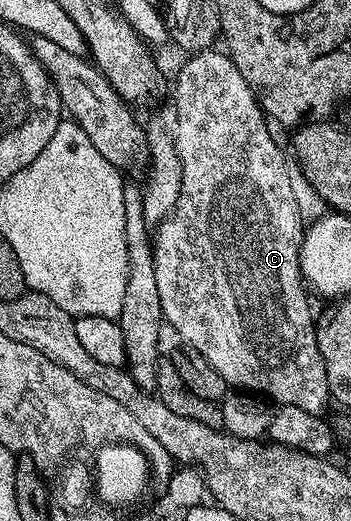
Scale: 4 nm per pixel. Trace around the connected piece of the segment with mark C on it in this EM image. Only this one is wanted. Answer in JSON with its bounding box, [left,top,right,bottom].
[154,49,330,415]

